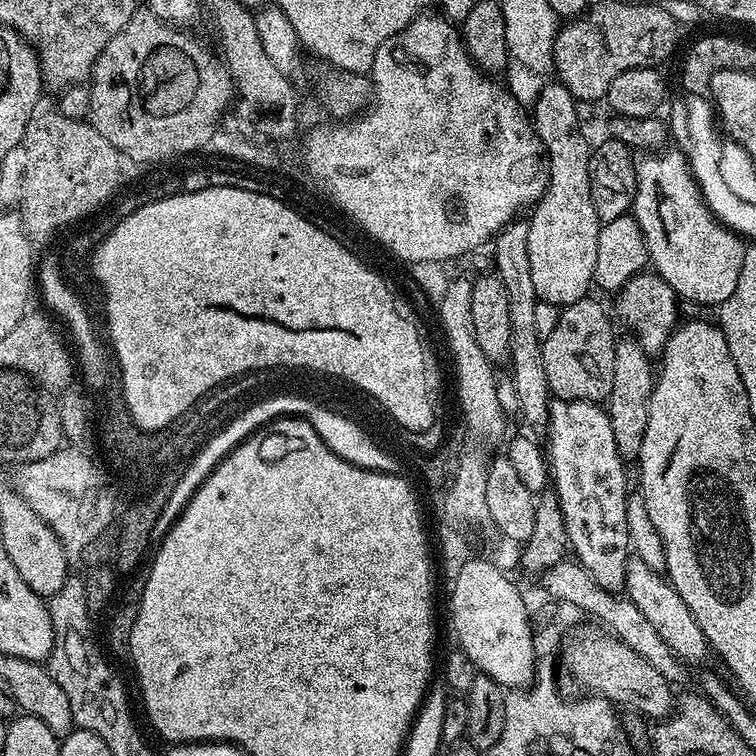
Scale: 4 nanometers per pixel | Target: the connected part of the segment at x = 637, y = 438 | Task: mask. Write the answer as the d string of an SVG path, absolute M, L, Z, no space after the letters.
M635 338L617 339L614 350L614 386L610 390L606 401L606 411L610 418L610 427L614 430L614 442L618 446L620 455L625 458L636 458L640 455L642 434L646 434L646 418L650 418L650 398L654 383L654 364L651 364L649 353L645 352Z

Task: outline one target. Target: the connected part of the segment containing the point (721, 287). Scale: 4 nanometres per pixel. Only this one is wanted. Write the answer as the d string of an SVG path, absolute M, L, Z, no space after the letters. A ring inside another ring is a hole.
M668 151L645 155L648 157L637 163L636 197L631 215L636 217L646 238L648 258L655 275L665 280L681 301L722 305L734 294L734 286L738 286L745 241L708 208L692 176L687 155L683 151Z

